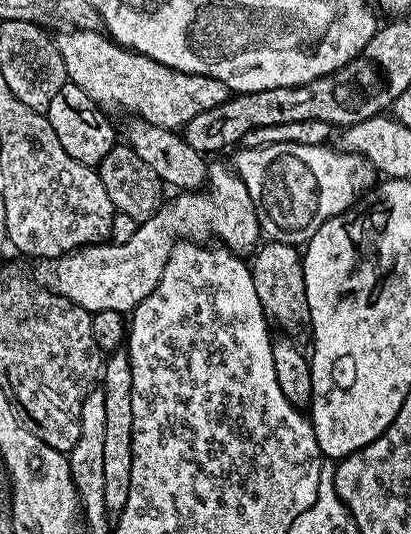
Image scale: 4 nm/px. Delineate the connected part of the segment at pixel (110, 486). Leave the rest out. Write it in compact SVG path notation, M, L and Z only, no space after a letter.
M127 349L116 350L103 359L102 389L106 396L104 458L102 459L106 480L102 492L108 511L119 512L126 508L126 500L130 500L130 468L132 467L132 441L134 440L134 400L132 399L132 377Z

